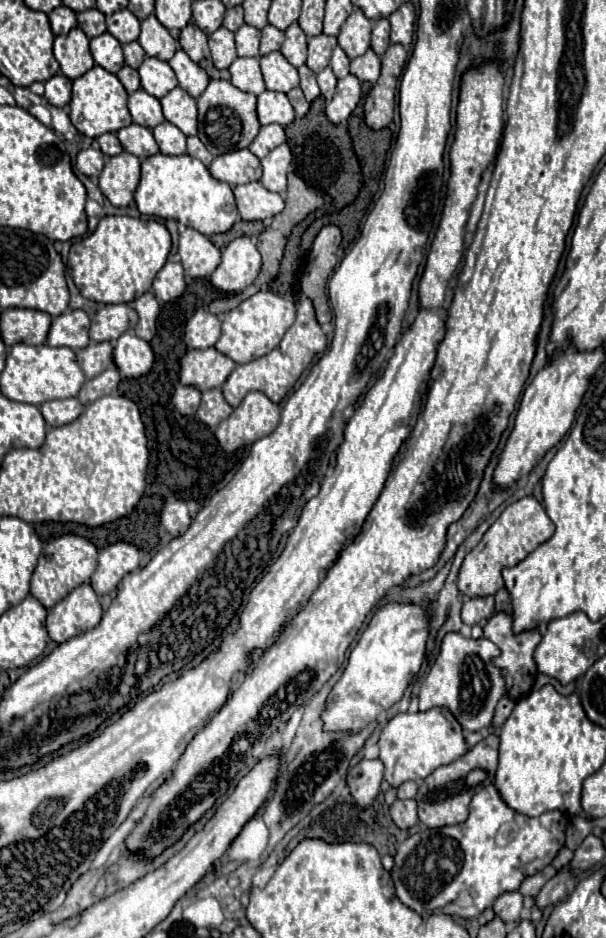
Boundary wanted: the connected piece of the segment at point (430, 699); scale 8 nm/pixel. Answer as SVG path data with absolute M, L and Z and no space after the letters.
M456 632L446 634L440 646L440 654L420 686L418 694L420 712L442 706L448 708L454 714L454 718L460 722L460 726L468 732L478 732L482 728L488 728L494 716L494 708L506 692L500 670L492 664L492 658L496 658L498 654L500 650L496 648L496 644L492 644L486 638L472 640L472 638L462 638Z

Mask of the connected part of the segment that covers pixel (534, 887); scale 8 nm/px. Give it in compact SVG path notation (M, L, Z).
M546 866L542 872L538 872L538 874L534 874L534 876L526 876L524 882L522 882L522 886L520 886L522 896L536 896L536 894L542 890L542 886L544 886L554 874L556 874L556 870L554 870L552 866Z

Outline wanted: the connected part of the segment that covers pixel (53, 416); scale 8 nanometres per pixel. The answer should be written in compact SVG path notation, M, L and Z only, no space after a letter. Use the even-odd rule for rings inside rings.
M66 398L66 400L52 400L44 402L40 406L40 412L50 426L64 426L76 420L82 414L82 404L76 398Z

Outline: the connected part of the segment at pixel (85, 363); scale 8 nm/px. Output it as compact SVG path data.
M90 342L86 348L78 350L78 364L86 378L94 378L112 366L112 344L110 342Z

